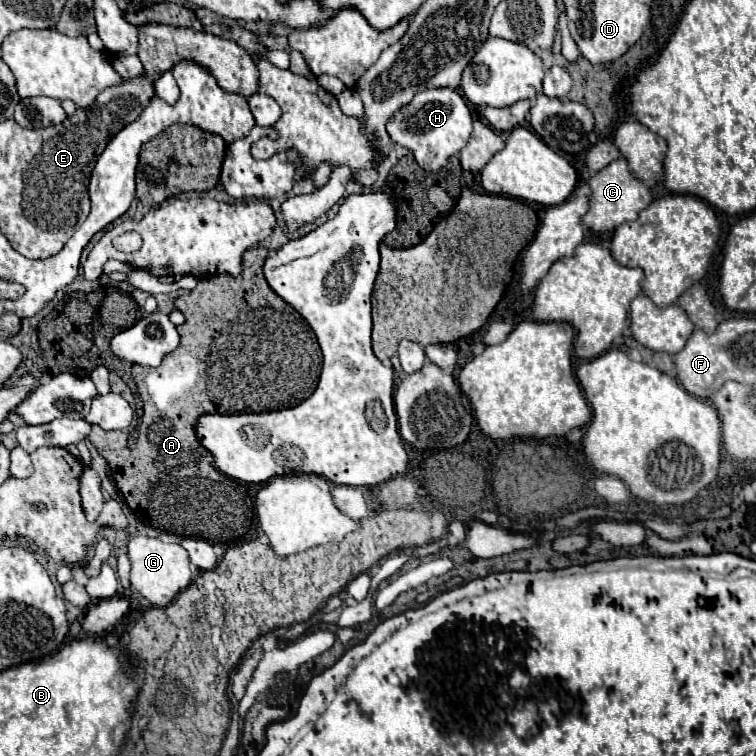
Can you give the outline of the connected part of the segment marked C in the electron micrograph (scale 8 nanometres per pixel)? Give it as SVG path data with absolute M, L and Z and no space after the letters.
M624 157L616 159L608 167L604 167L596 177L588 181L588 187L592 189L590 195L590 211L584 217L584 225L592 231L614 231L618 225L626 221L634 221L642 209L646 209L654 201L652 189L646 185L646 181L632 175L628 169L628 163Z

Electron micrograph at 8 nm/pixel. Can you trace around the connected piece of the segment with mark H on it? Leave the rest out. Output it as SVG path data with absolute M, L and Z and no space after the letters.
M430 89L414 95L414 99L398 109L386 123L386 131L390 139L402 145L414 161L430 173L438 173L452 155L460 153L460 149L468 143L472 135L472 115L464 101L464 97L454 89Z

